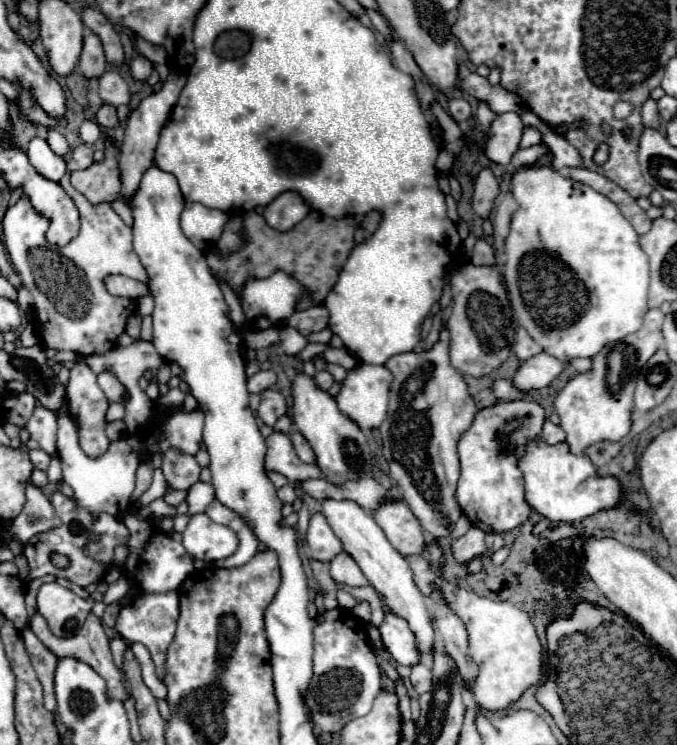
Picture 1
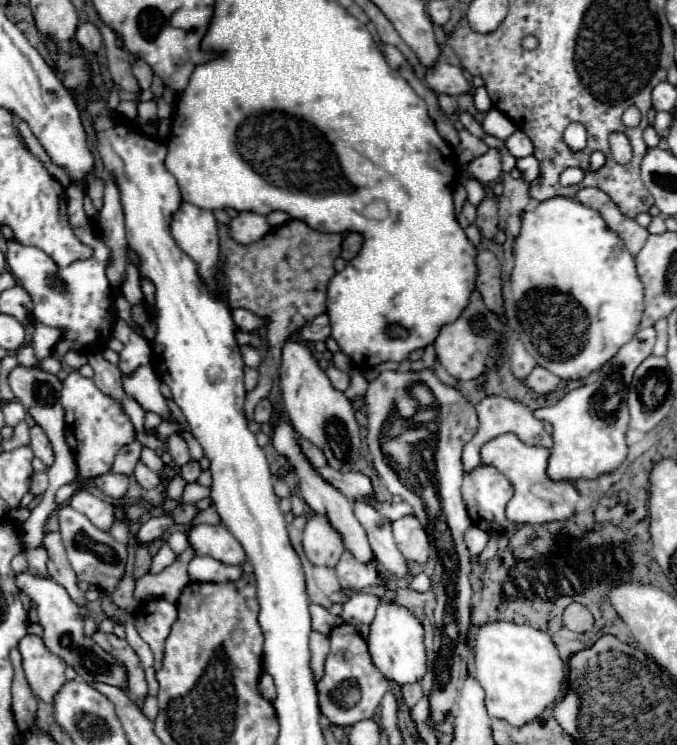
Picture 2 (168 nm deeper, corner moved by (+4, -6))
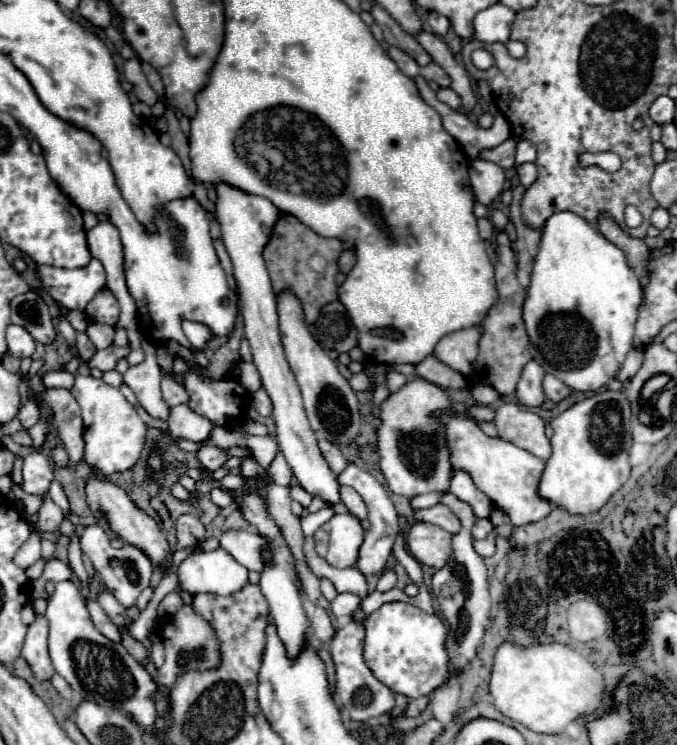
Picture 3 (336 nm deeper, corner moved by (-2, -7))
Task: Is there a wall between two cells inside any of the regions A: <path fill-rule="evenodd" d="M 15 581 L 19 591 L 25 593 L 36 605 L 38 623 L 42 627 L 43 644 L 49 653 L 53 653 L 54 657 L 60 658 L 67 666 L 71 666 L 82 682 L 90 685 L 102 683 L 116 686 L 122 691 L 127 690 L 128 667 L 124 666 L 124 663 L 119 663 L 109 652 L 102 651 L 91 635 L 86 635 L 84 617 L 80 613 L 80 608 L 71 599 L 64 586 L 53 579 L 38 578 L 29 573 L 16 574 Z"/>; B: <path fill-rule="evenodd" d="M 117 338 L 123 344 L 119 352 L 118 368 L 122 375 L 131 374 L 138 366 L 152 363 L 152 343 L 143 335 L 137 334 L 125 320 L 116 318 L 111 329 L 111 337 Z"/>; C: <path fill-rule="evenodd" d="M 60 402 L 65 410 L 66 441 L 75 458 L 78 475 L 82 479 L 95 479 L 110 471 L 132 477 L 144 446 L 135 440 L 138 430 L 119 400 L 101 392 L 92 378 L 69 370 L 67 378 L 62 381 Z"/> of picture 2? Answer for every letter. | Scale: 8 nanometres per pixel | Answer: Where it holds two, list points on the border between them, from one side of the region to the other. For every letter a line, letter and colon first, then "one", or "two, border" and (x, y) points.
A: one
B: one
C: two, border (135, 440), (125, 445), (116, 454), (110, 470)

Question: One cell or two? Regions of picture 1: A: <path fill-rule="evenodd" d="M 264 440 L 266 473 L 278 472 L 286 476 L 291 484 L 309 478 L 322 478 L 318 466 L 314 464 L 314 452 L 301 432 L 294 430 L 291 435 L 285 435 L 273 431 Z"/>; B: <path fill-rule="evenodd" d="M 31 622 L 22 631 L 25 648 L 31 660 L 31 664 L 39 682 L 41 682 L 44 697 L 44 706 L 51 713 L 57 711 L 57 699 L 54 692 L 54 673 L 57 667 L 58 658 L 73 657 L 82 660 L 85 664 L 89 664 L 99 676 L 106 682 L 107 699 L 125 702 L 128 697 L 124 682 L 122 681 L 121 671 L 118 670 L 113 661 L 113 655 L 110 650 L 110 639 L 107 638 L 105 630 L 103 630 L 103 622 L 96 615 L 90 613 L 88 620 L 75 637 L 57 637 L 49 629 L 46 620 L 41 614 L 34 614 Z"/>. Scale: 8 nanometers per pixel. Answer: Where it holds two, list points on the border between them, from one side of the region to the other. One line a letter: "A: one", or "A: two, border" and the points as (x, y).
A: two, border (289, 435), (288, 437), (296, 455), (303, 462), (313, 464)
B: two, border (27, 625), (32, 633), (57, 658)

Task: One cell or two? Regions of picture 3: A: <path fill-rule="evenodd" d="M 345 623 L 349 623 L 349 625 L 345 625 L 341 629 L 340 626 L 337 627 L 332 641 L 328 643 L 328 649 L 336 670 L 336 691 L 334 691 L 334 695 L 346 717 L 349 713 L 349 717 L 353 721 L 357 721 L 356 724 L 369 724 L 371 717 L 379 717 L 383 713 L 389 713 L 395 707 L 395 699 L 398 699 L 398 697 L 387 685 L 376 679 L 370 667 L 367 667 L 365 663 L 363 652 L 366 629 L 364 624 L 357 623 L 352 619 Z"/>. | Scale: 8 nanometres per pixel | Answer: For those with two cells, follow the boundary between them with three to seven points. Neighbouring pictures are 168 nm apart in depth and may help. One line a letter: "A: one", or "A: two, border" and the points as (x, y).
A: one

